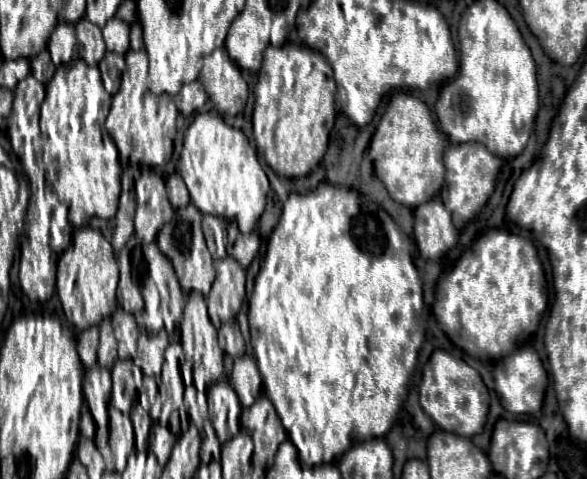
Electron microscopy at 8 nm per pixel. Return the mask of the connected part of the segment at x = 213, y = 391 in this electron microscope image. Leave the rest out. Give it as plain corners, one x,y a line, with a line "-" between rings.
215,382
209,388
209,400
213,402
213,428
221,444
239,432
241,404
229,382

